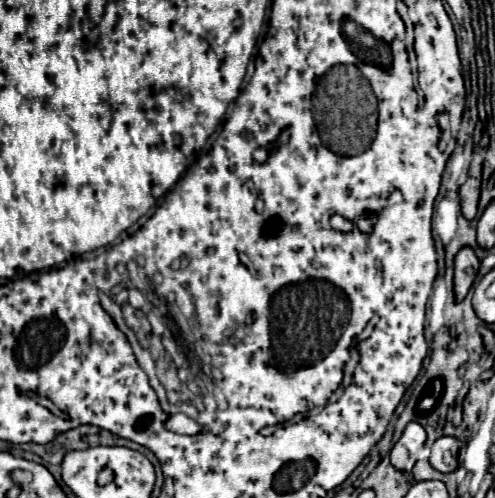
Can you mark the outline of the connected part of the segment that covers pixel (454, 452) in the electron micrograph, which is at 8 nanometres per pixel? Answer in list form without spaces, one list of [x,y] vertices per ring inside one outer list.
[[[442,436],[434,442],[432,454],[430,454],[430,464],[438,472],[452,472],[458,468],[458,448],[460,442],[452,436]]]

